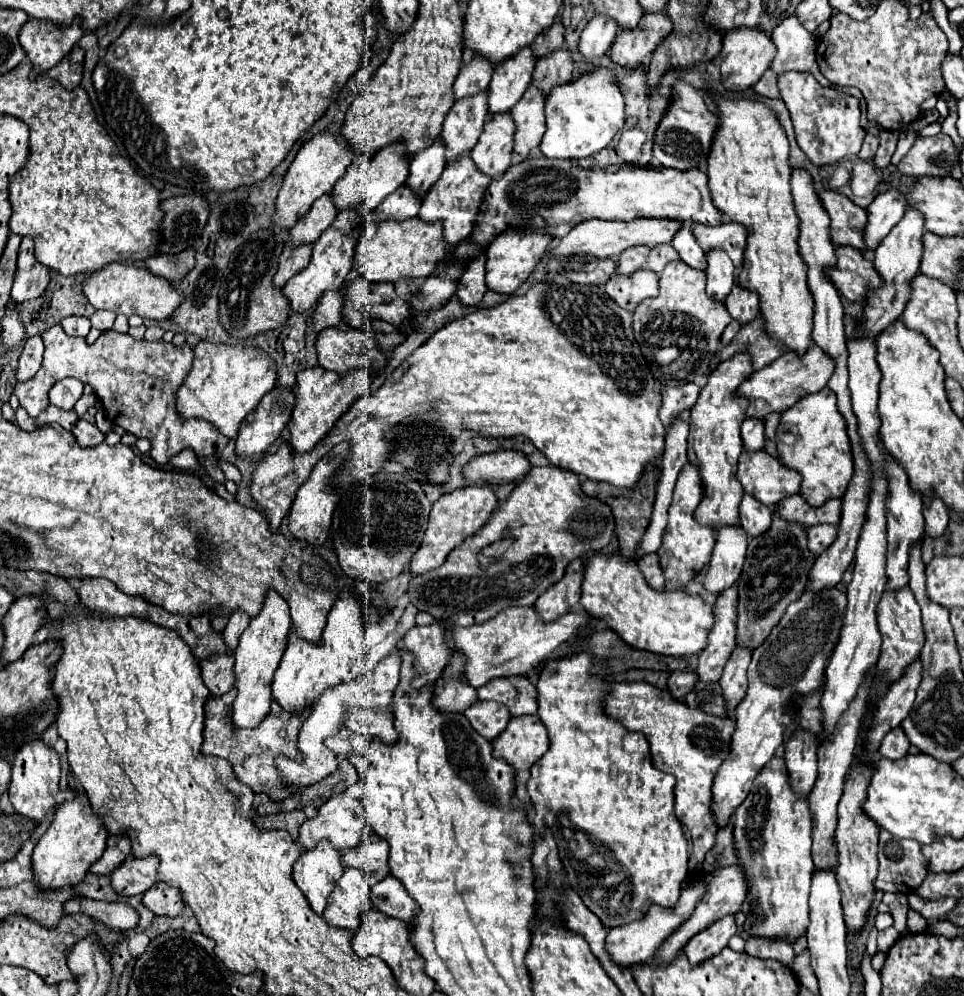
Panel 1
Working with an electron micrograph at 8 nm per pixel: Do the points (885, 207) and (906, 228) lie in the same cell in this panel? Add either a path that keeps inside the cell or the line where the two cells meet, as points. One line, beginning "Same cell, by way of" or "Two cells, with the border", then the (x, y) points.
Two cells, with the border (874, 250), (878, 248), (879, 243), (891, 232), (891, 229), (903, 219), (908, 206)

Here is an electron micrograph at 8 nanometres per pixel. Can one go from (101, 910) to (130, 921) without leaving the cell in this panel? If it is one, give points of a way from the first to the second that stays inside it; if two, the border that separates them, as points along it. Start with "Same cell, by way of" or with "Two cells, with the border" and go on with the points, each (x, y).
Same cell, by way of (116, 912)

